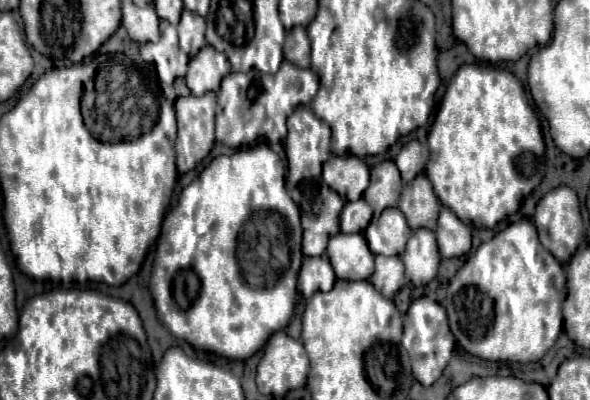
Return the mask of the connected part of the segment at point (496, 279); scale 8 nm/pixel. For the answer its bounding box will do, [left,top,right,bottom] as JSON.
[450,220,565,362]

